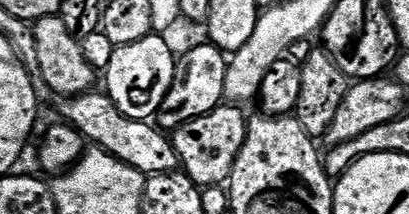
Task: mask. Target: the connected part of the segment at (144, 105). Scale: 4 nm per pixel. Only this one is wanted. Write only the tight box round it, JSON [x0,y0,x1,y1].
[103,34,178,121]

